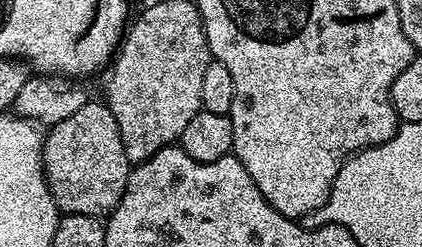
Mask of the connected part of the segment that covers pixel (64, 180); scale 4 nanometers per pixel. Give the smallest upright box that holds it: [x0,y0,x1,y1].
[39,102,131,218]

